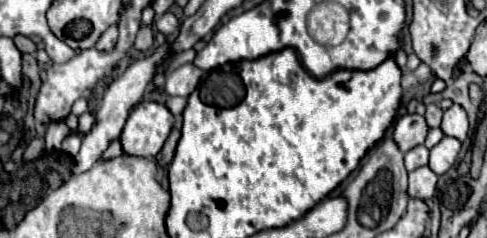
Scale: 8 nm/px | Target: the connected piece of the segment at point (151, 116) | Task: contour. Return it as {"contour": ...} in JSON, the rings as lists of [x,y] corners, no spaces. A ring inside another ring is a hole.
{"contour":[[[156,101],[138,103],[130,111],[120,137],[124,153],[134,157],[156,157],[172,131],[172,125],[174,117],[166,105]]]}

